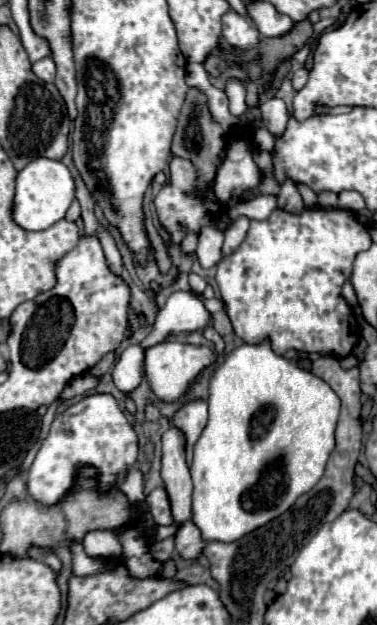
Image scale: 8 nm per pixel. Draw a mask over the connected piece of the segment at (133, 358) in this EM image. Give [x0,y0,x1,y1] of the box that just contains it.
[111,346,145,394]

